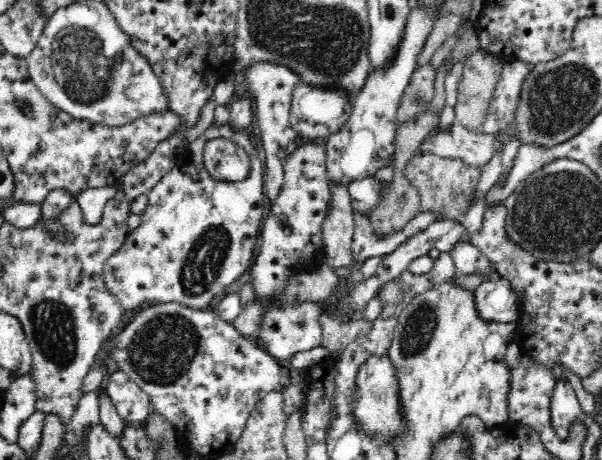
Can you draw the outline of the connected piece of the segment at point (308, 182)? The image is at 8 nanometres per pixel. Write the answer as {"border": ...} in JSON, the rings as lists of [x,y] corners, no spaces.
{"border":[[[306,140],[301,141],[285,159],[284,183],[272,201],[269,216],[264,218],[259,257],[255,257],[250,267],[254,299],[266,309],[258,321],[255,339],[268,354],[282,363],[289,361],[294,353],[316,348],[322,343],[321,317],[328,310],[327,305],[315,300],[293,301],[287,292],[287,285],[293,277],[325,265],[323,221],[329,215],[331,206],[325,158],[323,142]]]}

